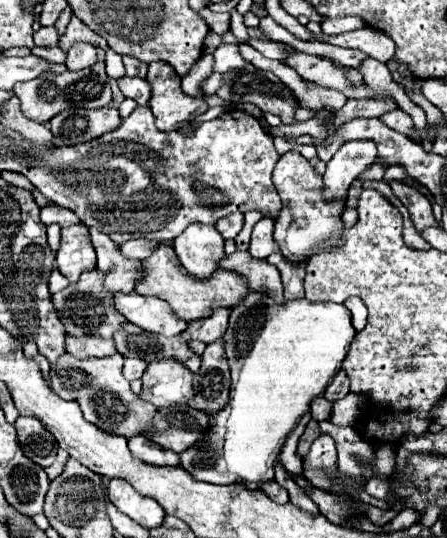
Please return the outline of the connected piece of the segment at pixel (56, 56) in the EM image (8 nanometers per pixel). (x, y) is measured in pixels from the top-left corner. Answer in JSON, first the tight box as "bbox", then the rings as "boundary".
{"bbox":[31,44,65,62],"boundary":[[[58,44],[54,47],[34,46],[31,53],[43,58],[43,60],[49,60],[49,62],[65,62],[65,52],[61,50]]]}

